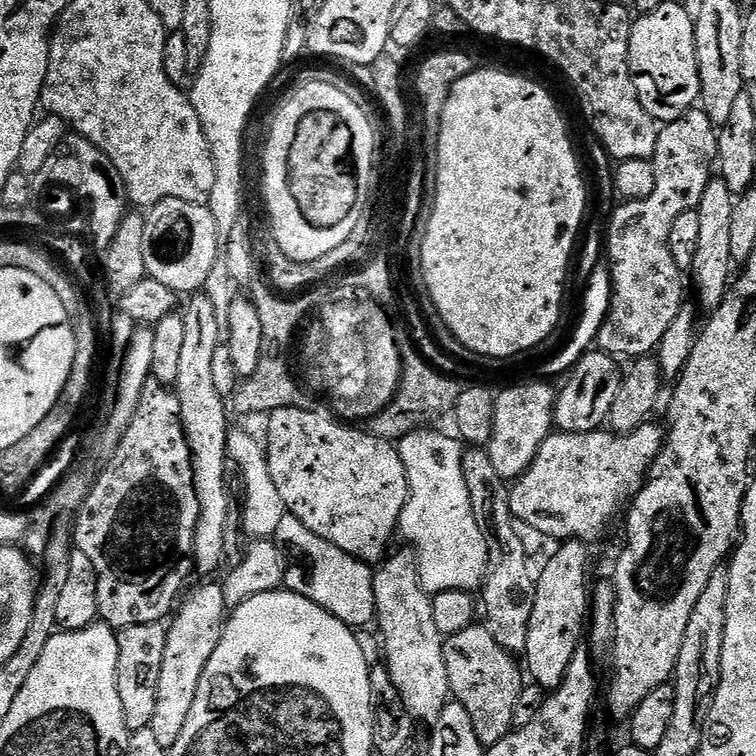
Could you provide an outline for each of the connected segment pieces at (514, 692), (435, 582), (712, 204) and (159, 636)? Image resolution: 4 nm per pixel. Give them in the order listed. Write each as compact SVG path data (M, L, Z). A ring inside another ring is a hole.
M473 626L470 628L463 628L458 634L447 637L444 641L444 657L446 658L446 670L448 677L450 678L450 684L452 686L452 696L454 697L455 703L461 704L463 708L470 714L472 719L472 725L474 730L478 734L481 744L485 746L491 746L496 744L500 739L505 736L506 733L513 731L514 723L512 724L512 719L516 716L516 703L520 700L520 672L522 676L522 668L515 664L513 653L507 652L500 643L494 638L492 631L487 628L487 626Z
M421 430L406 434L398 442L400 457L408 471L408 505L404 507L404 512L400 515L399 531L404 532L404 536L409 545L414 546L414 551L420 561L420 584L430 594L443 594L446 592L470 592L475 593L483 585L484 575L488 572L488 556L490 553L490 540L484 537L484 532L480 529L480 524L476 521L476 512L472 509L472 492L468 489L468 476L464 473L464 452L460 449L461 441L455 435L447 436L444 432L432 432L433 430Z
M713 178L708 181L706 190L700 199L699 213L702 222L702 230L698 238L698 250L694 254L691 275L696 275L696 292L700 295L700 304L707 310L715 310L723 303L724 297L730 291L730 281L734 271L732 265L734 259L731 254L731 212L734 203L734 194L726 186L721 178Z
M163 623L139 624L119 629L118 642L118 698L122 698L124 721L129 733L151 729L154 708L158 706L158 680L162 678L163 659L166 658L168 629Z

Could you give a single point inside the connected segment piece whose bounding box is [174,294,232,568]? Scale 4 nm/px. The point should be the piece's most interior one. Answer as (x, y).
(205, 420)

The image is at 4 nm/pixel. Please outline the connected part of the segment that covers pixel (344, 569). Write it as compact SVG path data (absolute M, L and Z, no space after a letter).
M307 530L293 538L292 544L308 559L312 573L308 576L306 595L317 606L324 608L334 618L338 618L353 630L360 630L363 624L373 623L376 620L376 590L372 577L373 569L363 560L346 554L333 544L327 544L321 536Z

